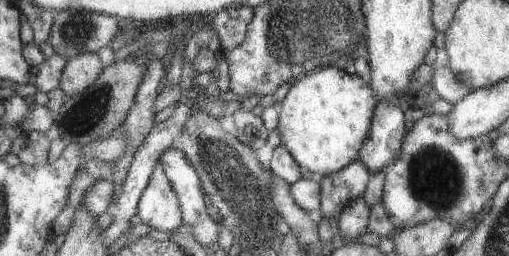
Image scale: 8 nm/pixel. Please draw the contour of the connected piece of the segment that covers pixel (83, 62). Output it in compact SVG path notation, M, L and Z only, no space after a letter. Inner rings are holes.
M85 53L70 58L62 78L61 88L69 98L84 93L104 73L107 64L99 53Z

